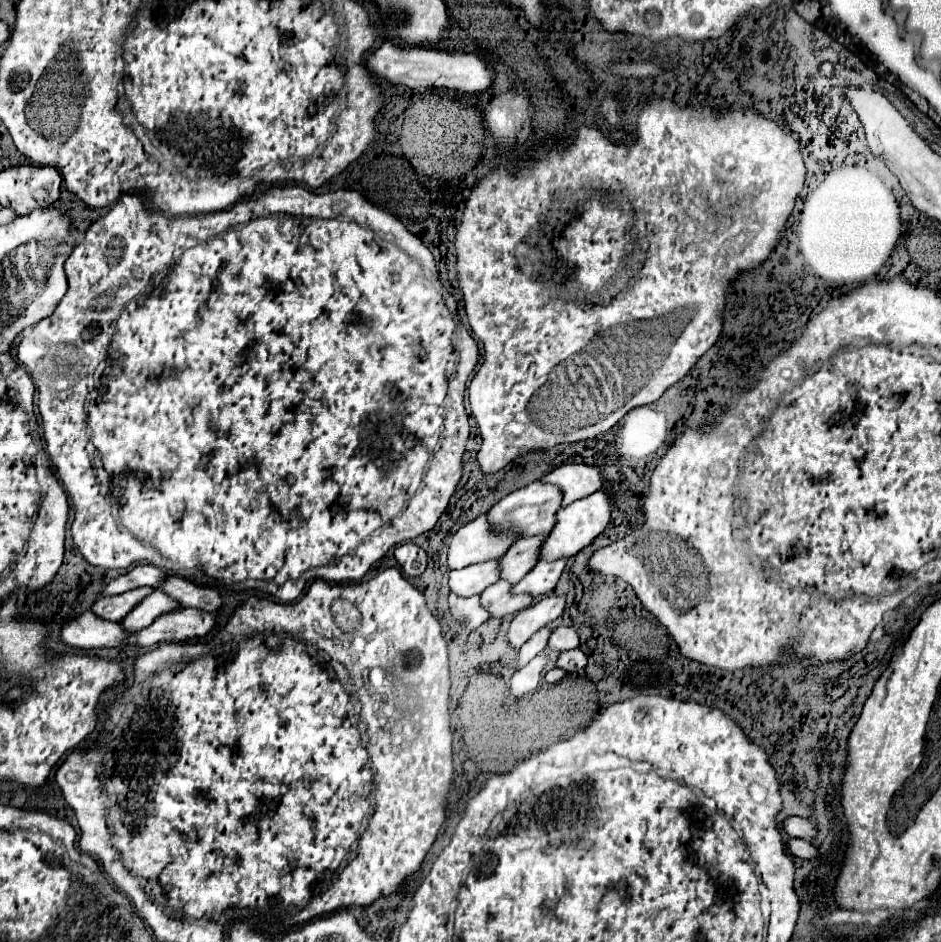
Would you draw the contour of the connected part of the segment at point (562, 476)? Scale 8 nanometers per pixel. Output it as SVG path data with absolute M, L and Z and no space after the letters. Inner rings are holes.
M563 464L555 468L553 472L545 474L539 482L553 484L561 490L563 500L561 506L569 506L575 500L587 498L593 492L603 488L603 476L597 466L587 466L587 464Z

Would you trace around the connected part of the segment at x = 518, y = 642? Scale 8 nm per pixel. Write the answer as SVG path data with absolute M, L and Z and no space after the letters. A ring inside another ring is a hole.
M547 596L543 600L539 600L537 604L529 606L527 610L519 612L507 630L507 642L511 644L511 648L519 650L519 646L523 646L523 642L527 642L527 638L531 638L531 634L535 634L539 628L551 624L555 618L561 616L565 608L565 598L563 596Z

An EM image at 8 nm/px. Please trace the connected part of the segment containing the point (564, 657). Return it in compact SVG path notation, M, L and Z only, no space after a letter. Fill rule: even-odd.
M575 648L575 650L565 650L565 652L561 652L561 654L557 656L557 660L555 660L555 666L561 668L561 670L565 670L565 672L577 672L577 670L581 670L585 664L587 664L587 656L585 656L579 648Z

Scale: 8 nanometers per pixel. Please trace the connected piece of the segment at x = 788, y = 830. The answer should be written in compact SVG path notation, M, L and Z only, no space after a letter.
M789 816L783 820L783 830L785 834L789 836L795 836L795 838L813 838L815 836L815 826L809 824L805 818L799 818L799 816Z

